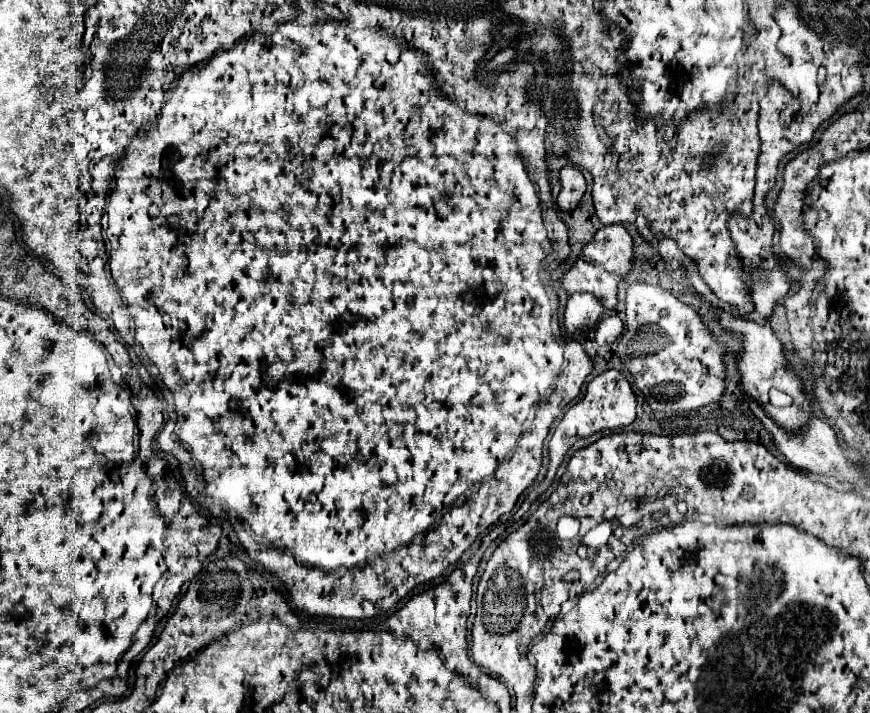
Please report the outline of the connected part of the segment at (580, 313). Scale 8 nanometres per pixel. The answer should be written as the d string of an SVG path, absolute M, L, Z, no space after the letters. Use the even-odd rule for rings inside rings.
M580 292L580 294L570 294L566 312L564 312L564 330L568 338L580 338L582 334L588 334L600 316L604 314L602 302L594 294Z

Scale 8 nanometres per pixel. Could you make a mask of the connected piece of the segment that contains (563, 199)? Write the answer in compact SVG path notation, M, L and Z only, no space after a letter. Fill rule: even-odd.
M566 166L560 170L560 182L562 182L562 190L556 198L558 210L560 212L570 212L572 208L578 206L580 198L586 192L586 178L582 176L582 172L574 166Z

